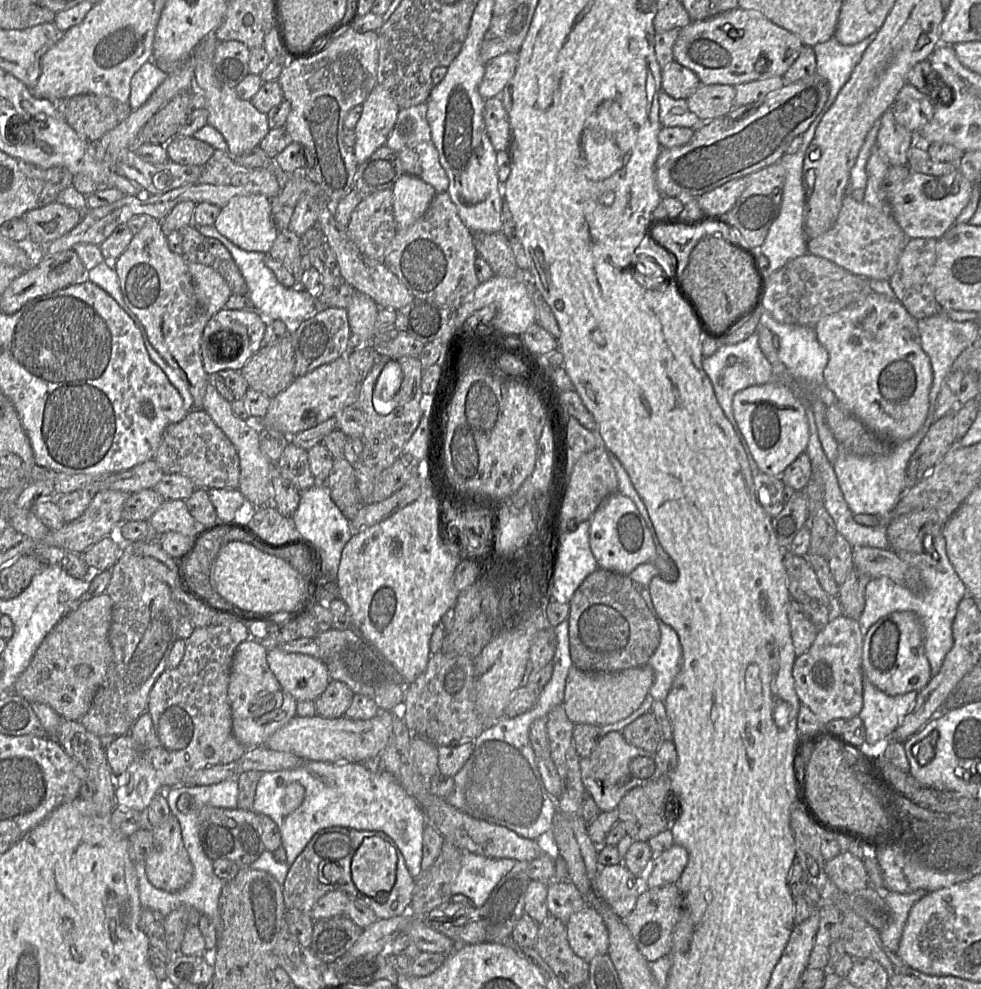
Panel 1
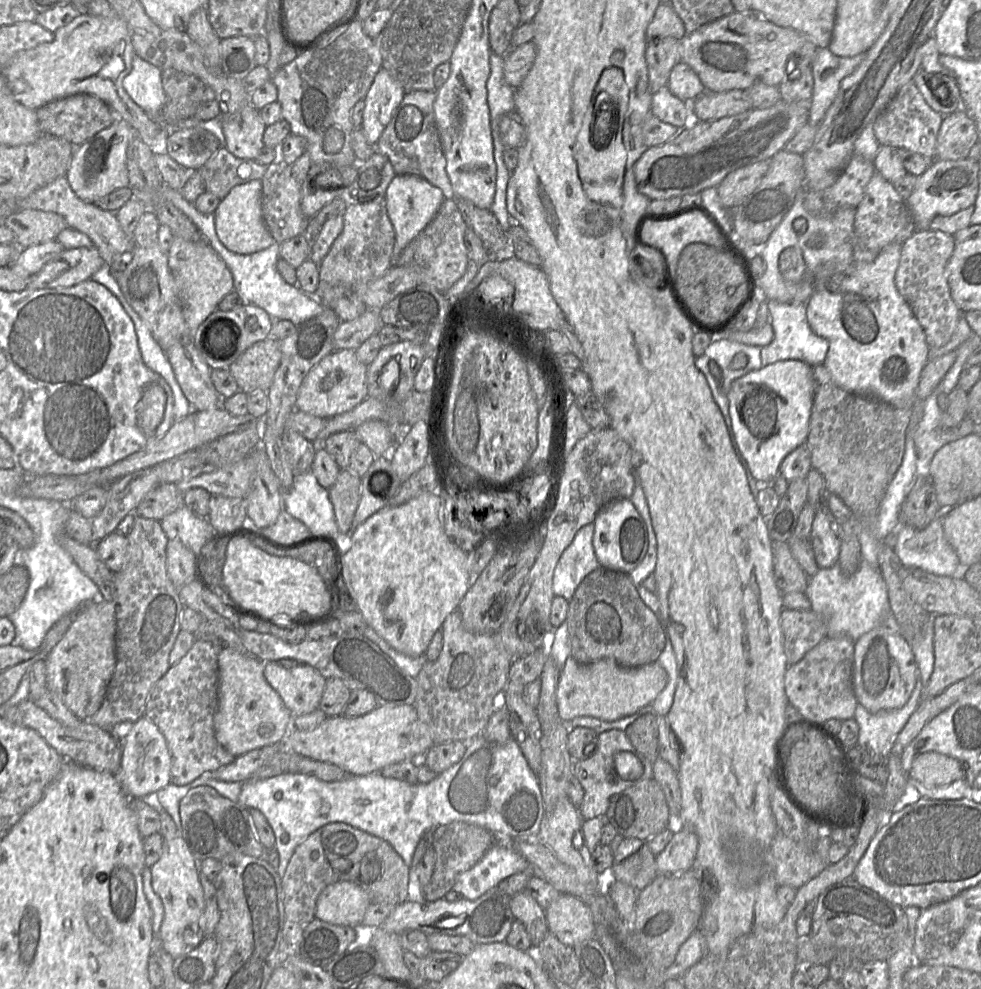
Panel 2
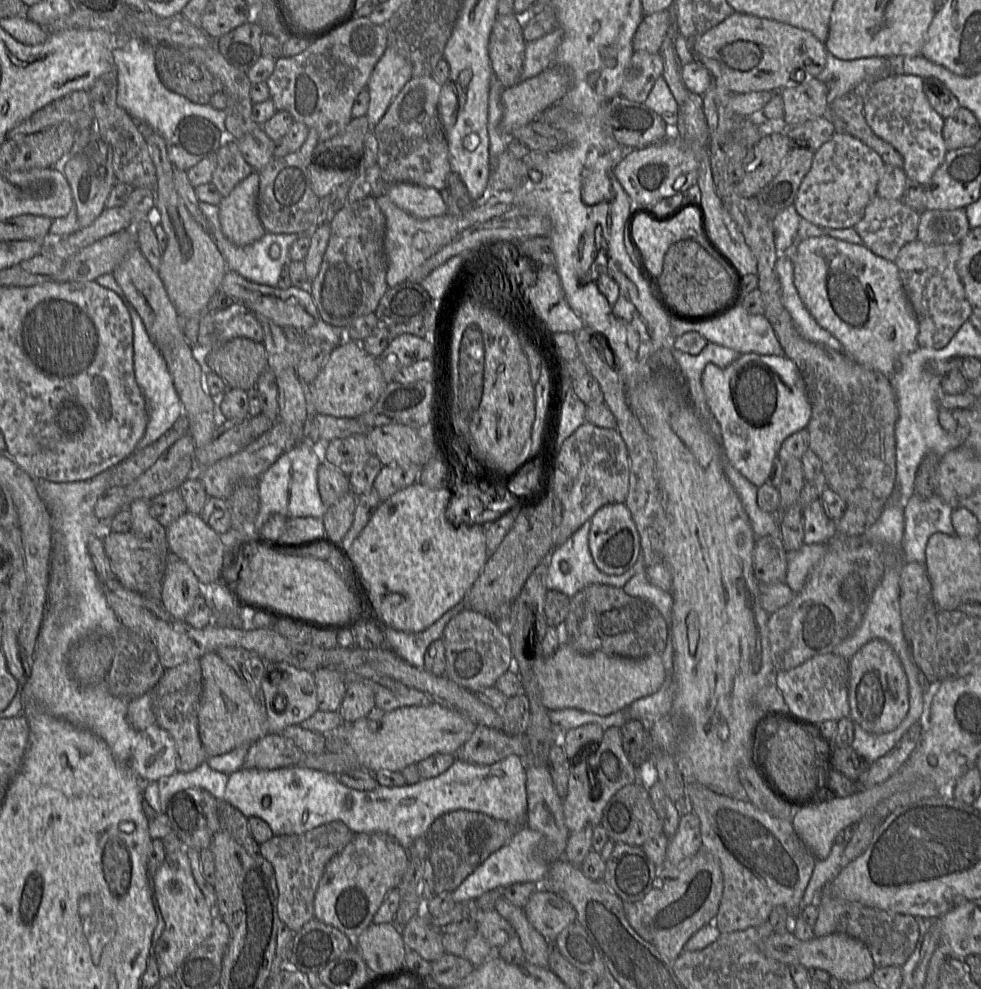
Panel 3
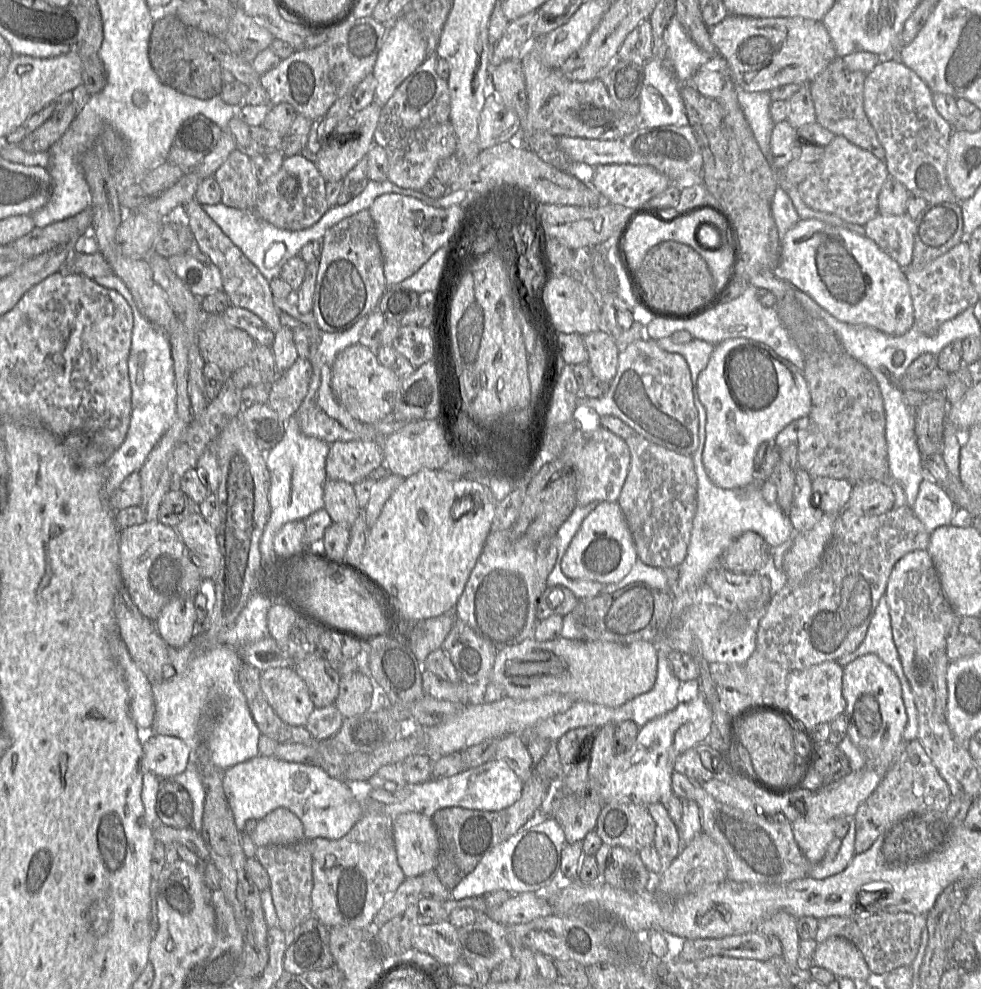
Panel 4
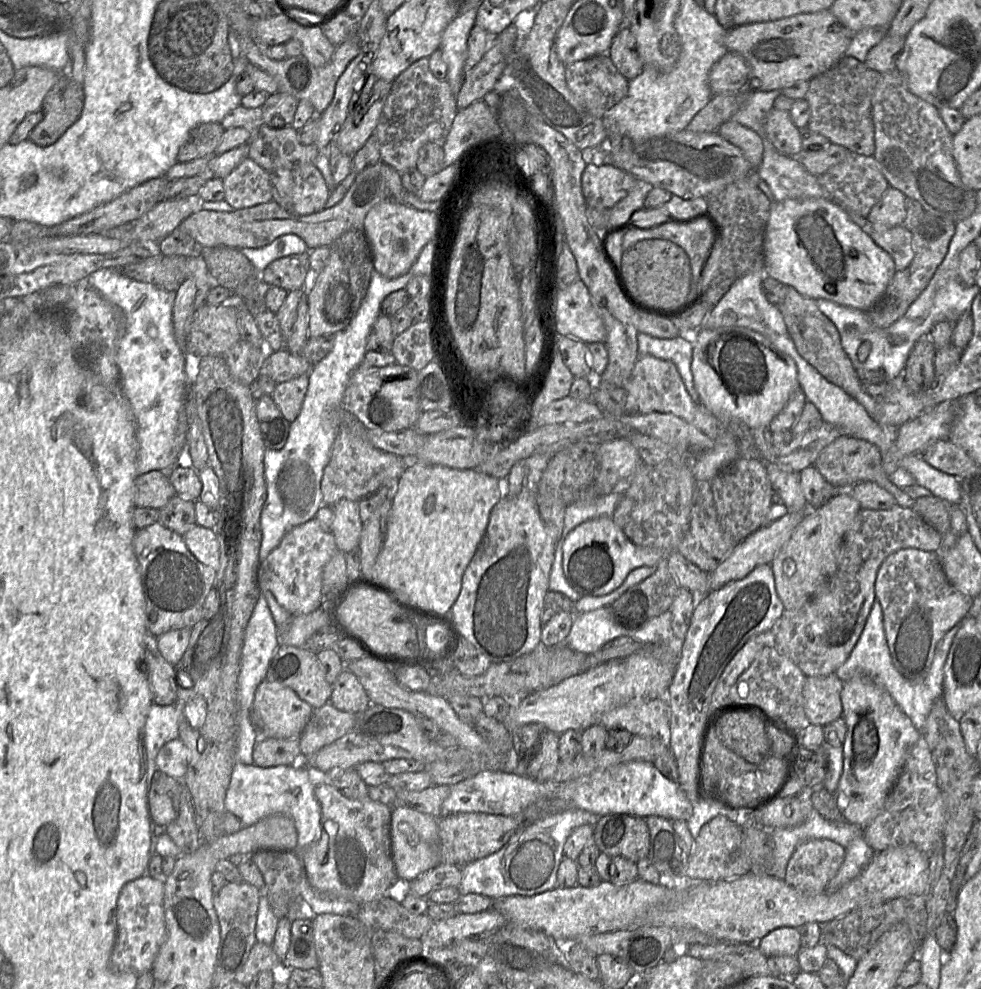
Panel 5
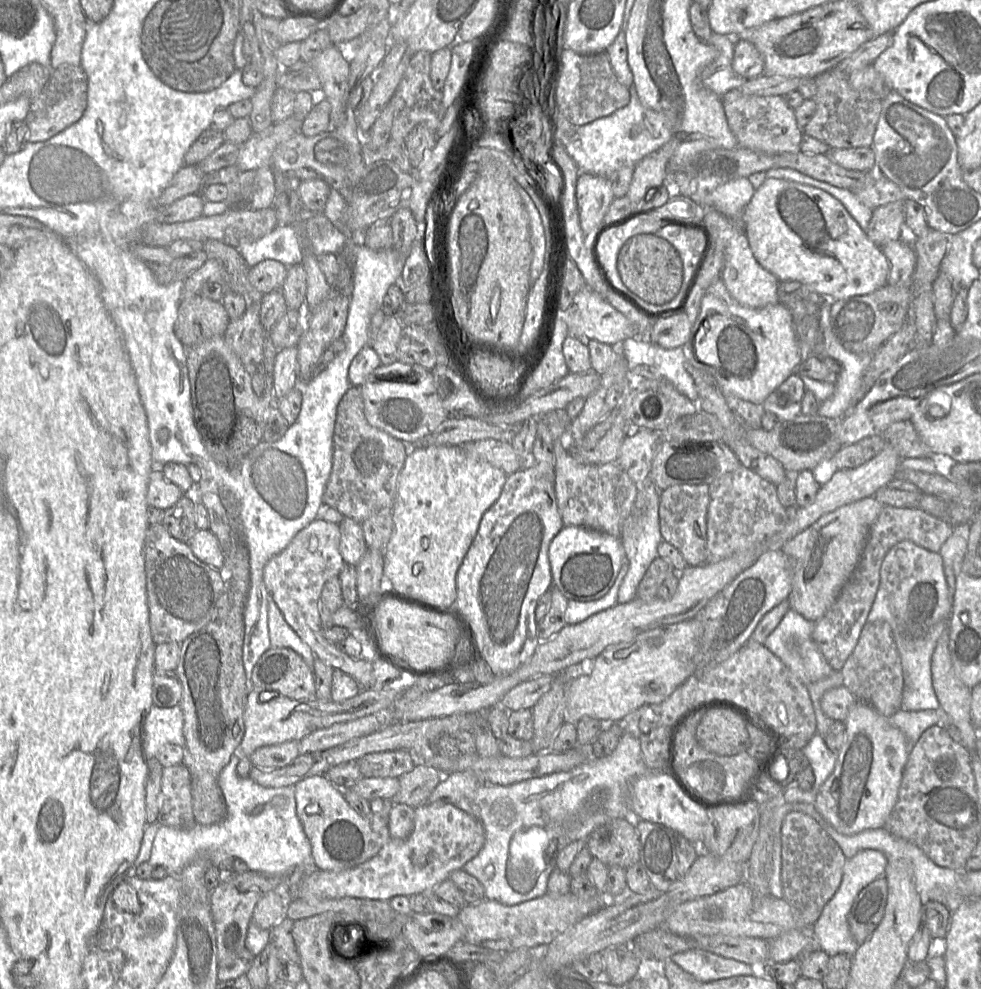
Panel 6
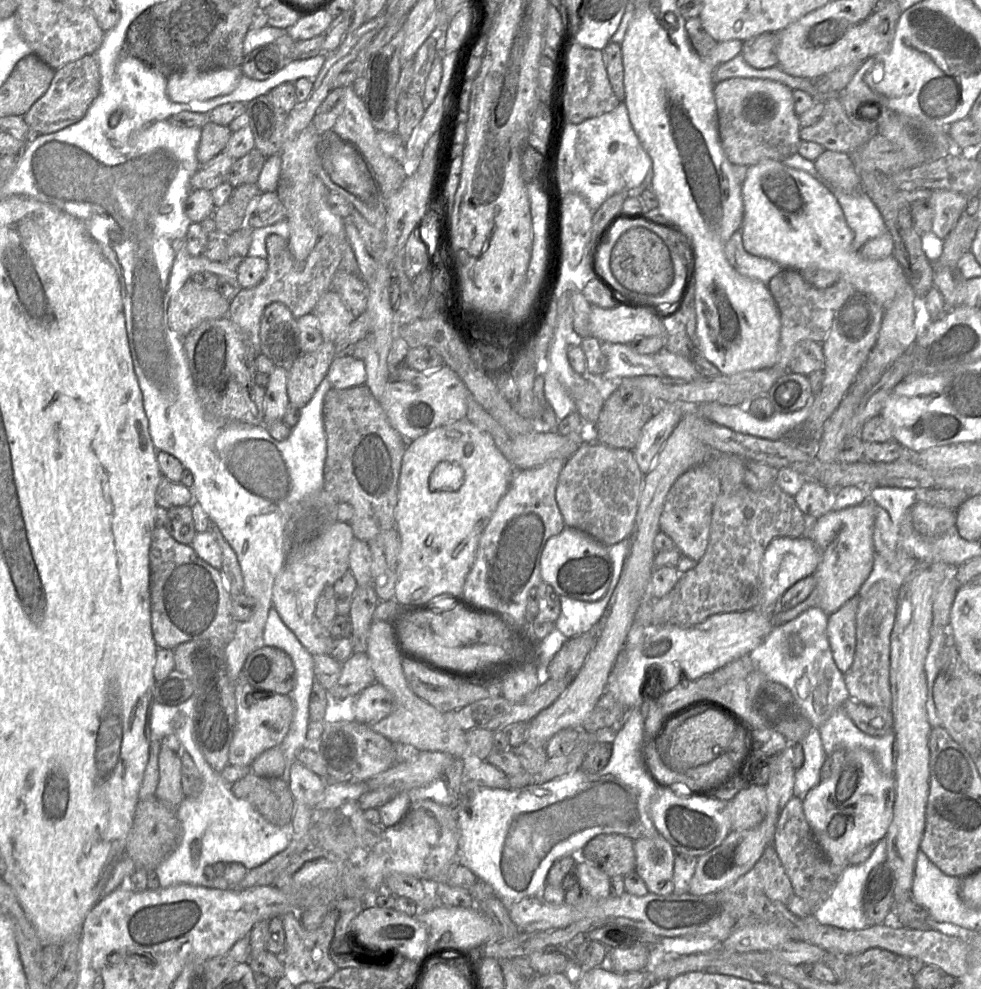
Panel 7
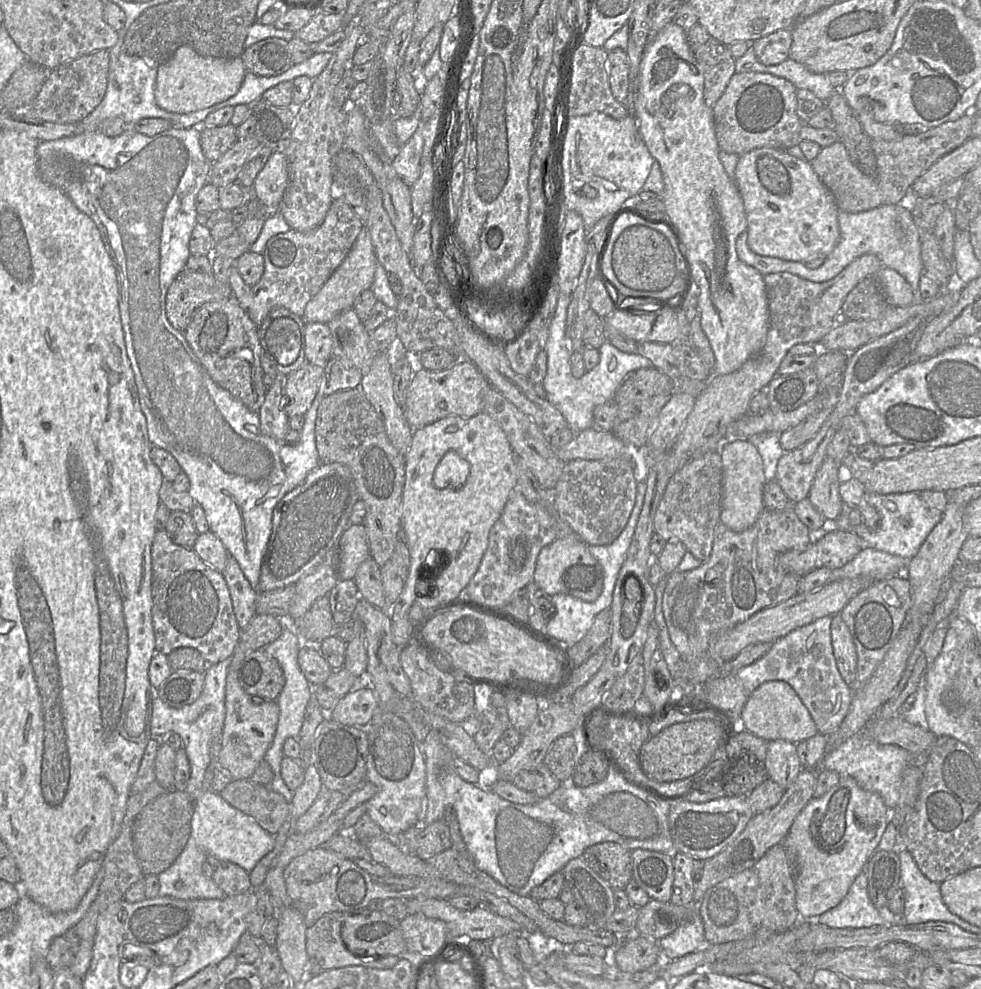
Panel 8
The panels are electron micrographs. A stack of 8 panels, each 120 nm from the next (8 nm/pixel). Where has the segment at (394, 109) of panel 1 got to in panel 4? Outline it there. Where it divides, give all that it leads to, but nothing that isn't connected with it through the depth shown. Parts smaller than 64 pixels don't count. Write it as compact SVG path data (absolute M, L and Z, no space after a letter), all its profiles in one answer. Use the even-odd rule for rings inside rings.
M398 16L388 25L378 52L372 75L376 80L374 102L383 107L397 87L426 59L426 44L420 33L403 17Z

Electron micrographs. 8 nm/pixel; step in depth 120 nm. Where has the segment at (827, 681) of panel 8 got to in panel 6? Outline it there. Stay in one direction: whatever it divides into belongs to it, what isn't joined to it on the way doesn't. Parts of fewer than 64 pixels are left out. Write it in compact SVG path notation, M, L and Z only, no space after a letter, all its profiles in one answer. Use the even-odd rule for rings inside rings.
M791 609L785 614L778 626L767 637L763 644L807 685L837 672L830 666L813 640L812 633L814 625L815 622L807 620L800 613Z

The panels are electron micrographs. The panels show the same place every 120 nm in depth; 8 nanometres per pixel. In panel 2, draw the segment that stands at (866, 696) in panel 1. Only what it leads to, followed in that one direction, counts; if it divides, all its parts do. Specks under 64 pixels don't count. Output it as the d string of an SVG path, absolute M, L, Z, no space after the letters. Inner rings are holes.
M919 675L909 700L901 708L872 713L858 703L854 715L859 725L857 745L869 746L877 755L888 757L897 736L922 702L923 686Z

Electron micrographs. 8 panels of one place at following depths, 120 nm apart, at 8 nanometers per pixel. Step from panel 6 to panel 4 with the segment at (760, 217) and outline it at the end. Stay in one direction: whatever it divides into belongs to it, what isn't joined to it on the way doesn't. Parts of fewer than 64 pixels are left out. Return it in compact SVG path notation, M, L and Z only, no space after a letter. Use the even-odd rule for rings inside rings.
M800 219L781 241L780 263L775 275L807 294L841 322L868 326L890 336L903 336L913 327L914 311L905 270L874 241L846 228L817 219Z

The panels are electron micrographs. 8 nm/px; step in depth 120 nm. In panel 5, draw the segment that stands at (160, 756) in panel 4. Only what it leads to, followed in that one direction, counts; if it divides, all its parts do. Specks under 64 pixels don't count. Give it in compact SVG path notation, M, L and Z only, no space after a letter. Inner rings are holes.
M180 738L167 742L159 750L157 768L176 780L182 780L189 764L189 749Z

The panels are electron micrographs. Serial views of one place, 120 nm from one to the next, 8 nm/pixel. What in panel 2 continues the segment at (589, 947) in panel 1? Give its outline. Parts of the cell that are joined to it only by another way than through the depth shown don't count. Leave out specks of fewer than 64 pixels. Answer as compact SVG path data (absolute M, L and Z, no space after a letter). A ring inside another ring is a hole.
M560 894L546 909L548 930L559 941L574 947L585 940L594 939L595 924L590 908L579 898Z

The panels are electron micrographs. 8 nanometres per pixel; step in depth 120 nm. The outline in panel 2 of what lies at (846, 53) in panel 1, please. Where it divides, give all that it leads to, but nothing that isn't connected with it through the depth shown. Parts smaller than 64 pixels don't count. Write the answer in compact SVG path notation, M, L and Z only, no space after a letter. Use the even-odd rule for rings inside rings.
M818 47L812 63L814 86L808 119L810 125L819 125L837 96L842 80L851 75L865 57L866 53L853 57L839 57L829 48Z

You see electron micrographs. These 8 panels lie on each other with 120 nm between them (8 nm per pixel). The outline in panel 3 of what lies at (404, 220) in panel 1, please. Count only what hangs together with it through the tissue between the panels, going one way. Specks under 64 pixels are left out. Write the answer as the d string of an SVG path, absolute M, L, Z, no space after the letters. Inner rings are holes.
M404 182L392 183L387 195L398 208L416 218L431 218L447 213L440 192L434 188Z

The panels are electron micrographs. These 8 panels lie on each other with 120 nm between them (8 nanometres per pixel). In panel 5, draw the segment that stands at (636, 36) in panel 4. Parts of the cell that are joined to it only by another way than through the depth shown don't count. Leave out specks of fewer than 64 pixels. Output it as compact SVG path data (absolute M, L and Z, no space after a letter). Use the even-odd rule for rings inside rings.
M623 26L618 31L607 53L628 81L644 70L645 64L637 52L636 38L629 26Z

